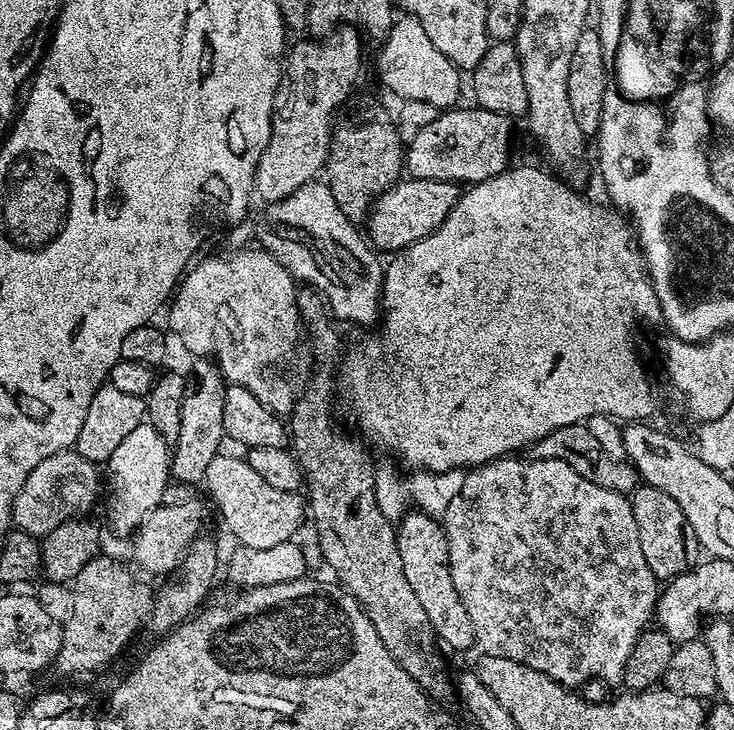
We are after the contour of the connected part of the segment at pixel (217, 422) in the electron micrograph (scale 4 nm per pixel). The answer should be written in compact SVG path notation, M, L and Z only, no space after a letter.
M196 362L192 373L187 373L182 390L182 410L180 411L180 429L178 438L171 445L171 479L181 480L184 484L200 484L206 470L214 457L222 452L220 443L225 443L224 423L222 422L222 406L224 405L224 389L226 381L220 375L220 369L212 362Z

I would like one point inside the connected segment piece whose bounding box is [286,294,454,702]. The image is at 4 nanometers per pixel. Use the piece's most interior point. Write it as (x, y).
(357, 541)

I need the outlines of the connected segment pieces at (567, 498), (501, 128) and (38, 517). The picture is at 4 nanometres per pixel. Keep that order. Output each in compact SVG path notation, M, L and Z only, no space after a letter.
M520 458L492 460L489 464L481 464L465 471L462 488L454 494L442 517L444 533L448 539L448 565L454 578L454 590L458 590L458 598L462 598L466 614L470 614L476 644L484 647L483 651L489 656L522 662L522 666L530 666L546 674L569 690L579 689L579 684L584 684L587 680L605 680L608 684L619 685L624 679L626 658L630 658L634 642L638 642L640 633L649 627L653 619L658 595L656 575L642 555L642 542L638 542L638 522L634 522L632 501L625 493L606 490L606 486L594 486L594 482L582 478L578 470L570 470L566 462L516 459Z
M479 106L460 107L441 111L434 122L419 128L407 141L402 164L411 179L450 180L454 184L471 186L508 171L513 121Z
M74 450L50 454L50 458L30 470L30 478L18 490L12 503L13 525L30 536L43 538L63 523L83 517L83 512L91 510L96 495L99 497L102 492L102 476L96 472L99 472L97 465Z

